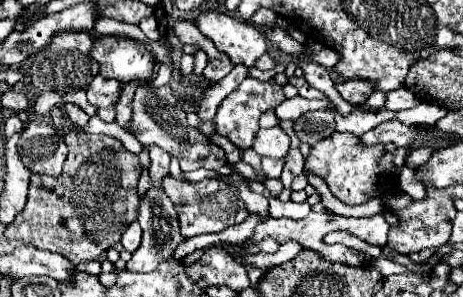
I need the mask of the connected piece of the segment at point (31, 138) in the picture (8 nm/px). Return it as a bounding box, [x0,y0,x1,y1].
[19,118,67,176]

